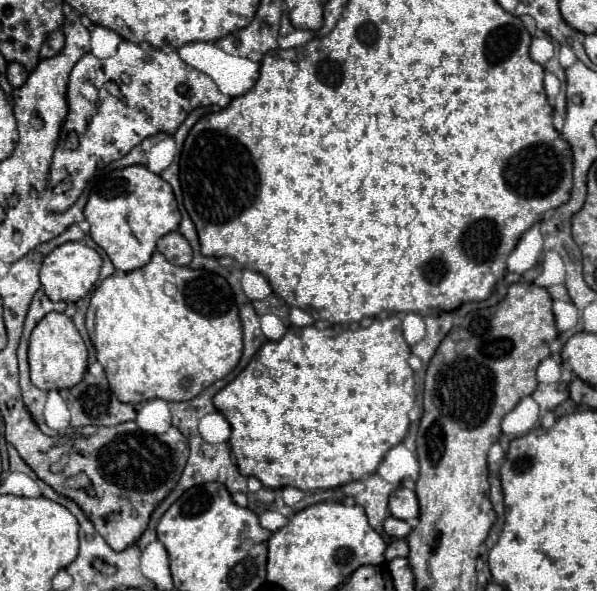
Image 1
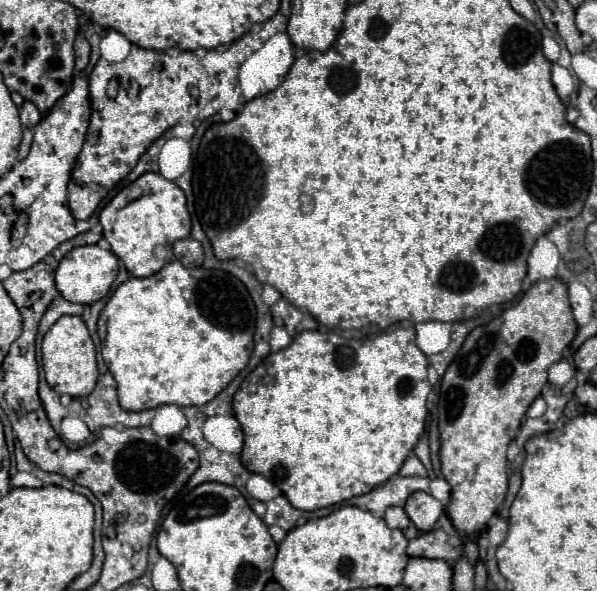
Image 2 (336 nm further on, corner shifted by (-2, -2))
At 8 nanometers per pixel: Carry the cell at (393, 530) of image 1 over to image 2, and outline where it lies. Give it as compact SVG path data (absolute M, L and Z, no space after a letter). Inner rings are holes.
M388 507L384 521L390 529L406 529L410 525L410 519L402 507Z

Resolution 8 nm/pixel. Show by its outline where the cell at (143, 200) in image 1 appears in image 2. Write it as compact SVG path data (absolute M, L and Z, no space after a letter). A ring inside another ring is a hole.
M144 173L134 183L126 185L100 211L100 225L104 229L104 239L112 247L112 253L134 277L148 277L160 271L174 257L172 243L188 237L192 227L182 189L168 179L162 179L158 173Z

